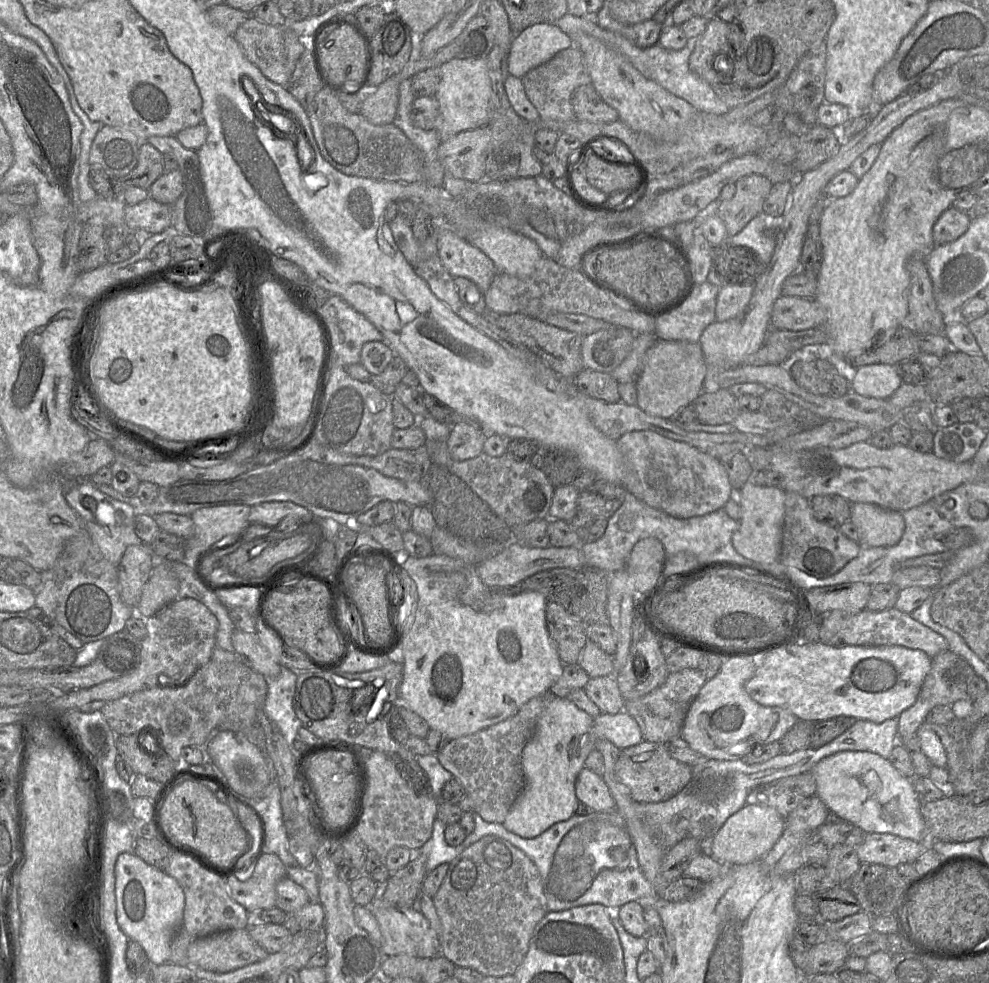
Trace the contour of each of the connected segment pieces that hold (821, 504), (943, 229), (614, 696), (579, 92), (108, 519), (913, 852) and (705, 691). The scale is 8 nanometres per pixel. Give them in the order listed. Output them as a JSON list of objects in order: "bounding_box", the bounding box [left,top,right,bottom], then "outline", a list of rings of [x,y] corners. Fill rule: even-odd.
[{"bounding_box":[810,495,852,527],"outline":[[[818,495],[810,499],[814,516],[821,522],[840,527],[850,520],[852,504],[838,495]]]},{"bounding_box":[933,206,972,245],"outline":[[[953,206],[943,211],[933,226],[935,244],[943,245],[959,238],[969,228],[972,217],[970,213]]]},{"bounding_box":[583,675,625,714],"outline":[[[613,675],[592,677],[583,689],[602,713],[616,714],[623,711],[625,700]]]},{"bounding_box":[571,84,619,123],"outline":[[[591,84],[582,85],[571,95],[575,117],[591,123],[612,123],[619,119],[618,112],[610,107]]]},{"bounding_box":[64,479,148,566],"outline":[[[91,479],[78,481],[75,486],[65,492],[64,497],[83,521],[84,528],[98,545],[103,556],[113,565],[119,566],[128,546],[145,545],[148,547],[135,533],[135,515],[139,510],[137,505],[128,504],[108,496],[100,491]]]},{"bounding_box":[857,833,928,867],"outline":[[[889,833],[867,834],[865,840],[857,847],[861,863],[880,864],[897,867],[913,863],[928,845]]]},{"bounding_box":[680,655,799,760],"outline":[[[760,655],[724,659],[719,673],[703,685],[688,710],[680,737],[708,760],[740,760],[755,746],[780,741],[799,720],[789,710],[760,705],[748,695],[745,684],[756,671],[756,656]]]}]

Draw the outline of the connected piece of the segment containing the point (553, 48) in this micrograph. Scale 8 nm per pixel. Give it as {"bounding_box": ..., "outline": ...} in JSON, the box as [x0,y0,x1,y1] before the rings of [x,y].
{"bounding_box":[508,23,573,78],"outline":[[[540,23],[530,26],[512,40],[508,51],[508,72],[522,78],[573,45],[573,40],[557,25]]]}

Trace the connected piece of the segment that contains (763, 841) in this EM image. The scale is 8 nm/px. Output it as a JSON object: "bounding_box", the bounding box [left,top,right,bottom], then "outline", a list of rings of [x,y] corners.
{"bounding_box":[703,804,786,867],"outline":[[[745,804],[731,815],[719,832],[706,842],[703,854],[710,854],[723,867],[761,860],[776,844],[786,827],[786,818],[776,809],[757,804]]]}

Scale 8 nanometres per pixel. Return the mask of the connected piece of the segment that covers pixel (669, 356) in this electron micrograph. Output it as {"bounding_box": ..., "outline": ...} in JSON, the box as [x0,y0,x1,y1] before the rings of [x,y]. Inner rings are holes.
{"bounding_box":[635,339,708,418],"outline":[[[658,339],[646,352],[641,373],[635,382],[637,406],[648,414],[671,418],[673,414],[694,403],[700,396],[707,371],[708,365],[698,342]]]}

